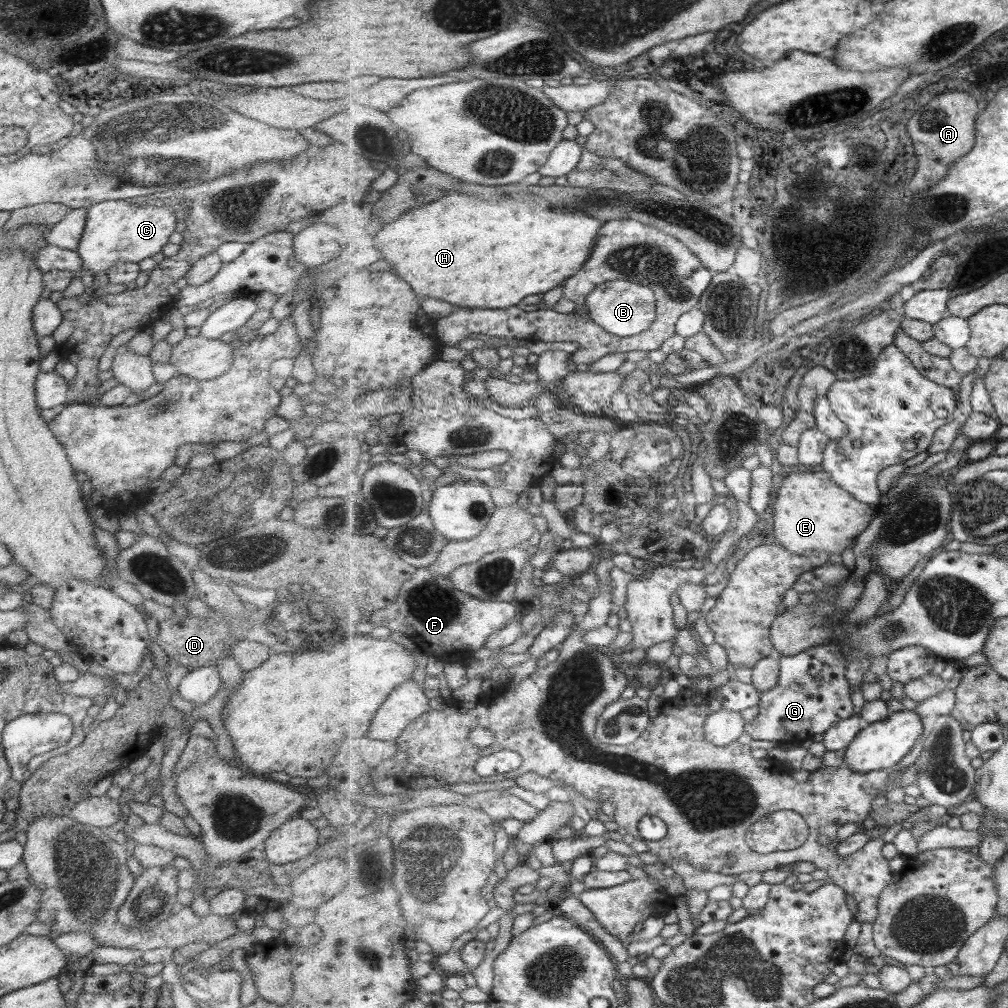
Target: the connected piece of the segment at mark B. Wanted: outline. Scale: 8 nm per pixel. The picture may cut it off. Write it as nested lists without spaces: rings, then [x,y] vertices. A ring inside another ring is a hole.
[[[616,280],[602,284],[587,300],[587,308],[598,324],[611,334],[622,338],[639,336],[648,332],[658,320],[659,306],[656,291],[651,286],[644,286],[628,280]]]

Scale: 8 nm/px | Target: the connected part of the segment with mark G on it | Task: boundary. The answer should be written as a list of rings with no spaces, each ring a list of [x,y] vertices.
[[[822,644],[796,656],[781,656],[780,659],[782,673],[779,686],[763,694],[760,716],[747,724],[746,733],[754,740],[806,745],[816,734],[826,735],[834,724],[859,713],[840,645]]]

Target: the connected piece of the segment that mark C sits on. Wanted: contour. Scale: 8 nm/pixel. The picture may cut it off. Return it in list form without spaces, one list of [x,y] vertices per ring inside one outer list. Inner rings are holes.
[[[122,199],[106,200],[90,206],[87,210],[85,232],[79,248],[75,250],[82,259],[82,270],[77,274],[78,277],[86,272],[91,272],[93,276],[98,272],[107,273],[118,263],[139,263],[158,254],[170,243],[169,237],[176,230],[178,222],[169,202],[158,203],[152,207],[142,203],[128,203]]]

